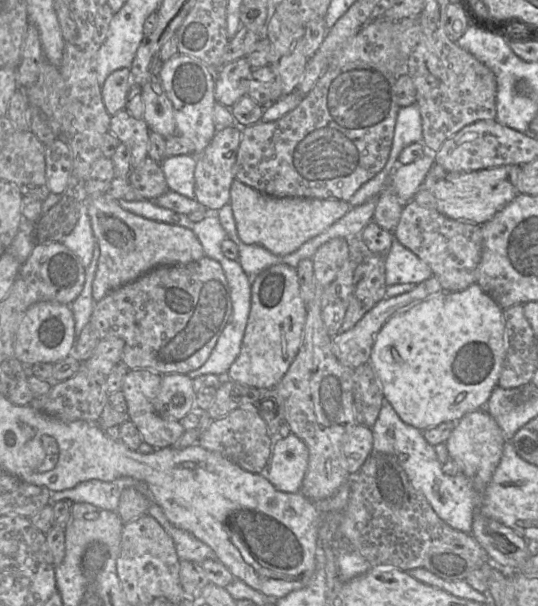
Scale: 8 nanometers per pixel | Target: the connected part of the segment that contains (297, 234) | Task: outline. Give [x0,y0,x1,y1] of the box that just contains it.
[230,179,351,256]

